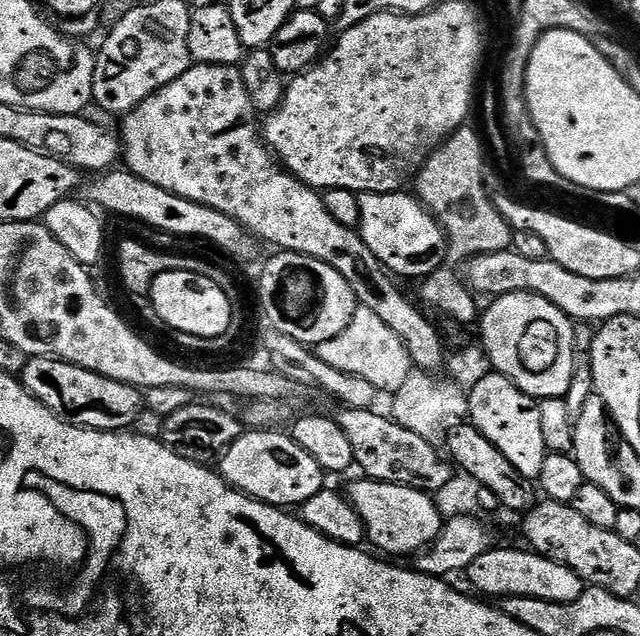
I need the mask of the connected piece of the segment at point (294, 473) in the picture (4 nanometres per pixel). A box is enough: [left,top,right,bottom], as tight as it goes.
[218,431,326,510]

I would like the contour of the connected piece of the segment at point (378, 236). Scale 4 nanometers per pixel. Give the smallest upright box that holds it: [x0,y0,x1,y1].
[360,191,448,278]

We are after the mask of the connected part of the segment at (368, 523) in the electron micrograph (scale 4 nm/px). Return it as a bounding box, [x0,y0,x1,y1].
[346,479,445,558]

